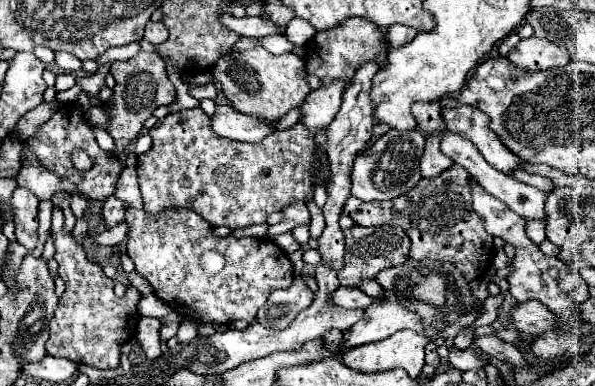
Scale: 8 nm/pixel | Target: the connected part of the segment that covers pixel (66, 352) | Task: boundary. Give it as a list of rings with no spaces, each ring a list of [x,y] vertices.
[[[54,207],[54,215],[52,215],[52,239],[54,239],[54,245],[56,245],[54,259],[60,265],[58,275],[64,279],[66,291],[64,291],[64,295],[58,303],[58,309],[56,309],[56,313],[50,321],[50,339],[46,343],[46,351],[52,357],[64,357],[64,359],[70,359],[74,363],[92,365],[92,367],[98,367],[98,369],[116,369],[120,365],[120,347],[126,341],[130,341],[136,333],[136,323],[138,323],[138,317],[140,317],[136,305],[138,305],[140,293],[134,287],[128,287],[124,299],[114,295],[114,281],[104,275],[100,265],[90,263],[86,259],[84,249],[76,243],[72,233],[68,233],[64,229],[64,215],[58,207]]]

